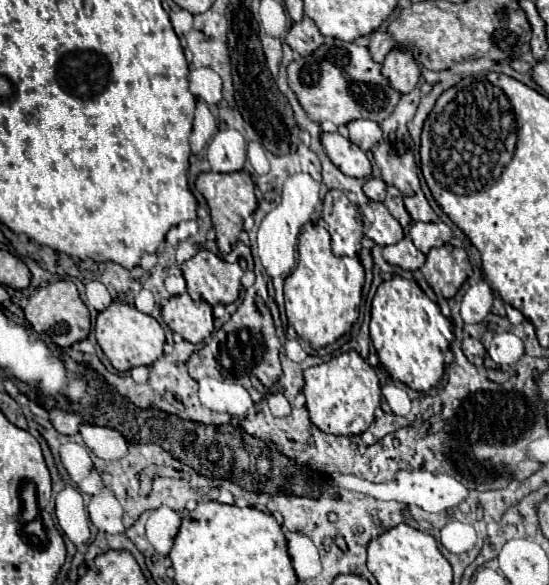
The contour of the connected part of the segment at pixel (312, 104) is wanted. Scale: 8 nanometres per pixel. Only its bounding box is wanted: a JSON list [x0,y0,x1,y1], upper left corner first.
[288,38,402,126]

